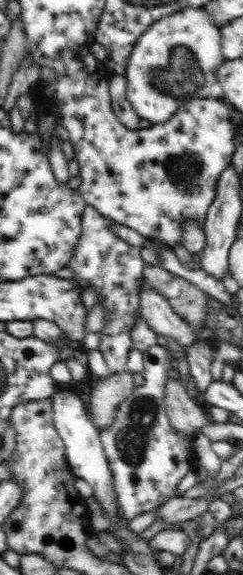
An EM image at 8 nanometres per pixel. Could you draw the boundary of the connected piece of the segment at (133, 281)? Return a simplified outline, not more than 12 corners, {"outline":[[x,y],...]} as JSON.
{"outline":[[86,205],[68,267],[104,296],[99,351],[128,371],[145,261]]}

